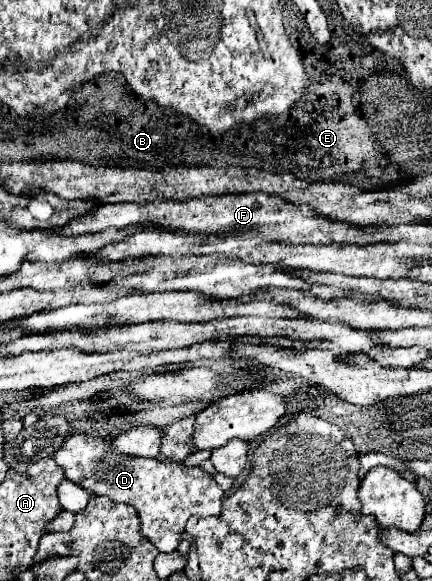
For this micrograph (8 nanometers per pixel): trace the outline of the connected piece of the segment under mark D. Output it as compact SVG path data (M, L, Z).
M74 434L68 438L60 452L54 454L56 464L66 472L66 478L74 484L90 490L96 496L108 496L112 502L128 504L140 518L140 532L160 552L174 552L180 544L186 520L190 516L220 516L222 498L226 492L214 482L214 478L198 466L184 466L174 460L124 456L112 450L112 442L86 434Z

